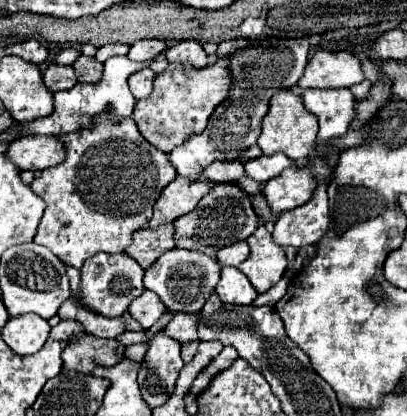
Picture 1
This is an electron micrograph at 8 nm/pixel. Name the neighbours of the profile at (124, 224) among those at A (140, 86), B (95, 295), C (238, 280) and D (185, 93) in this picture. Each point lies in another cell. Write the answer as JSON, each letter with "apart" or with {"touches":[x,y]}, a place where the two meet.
{"A":"apart","B":{"touches":[100,252]},"C":"apart","D":{"touches":[146,138]}}

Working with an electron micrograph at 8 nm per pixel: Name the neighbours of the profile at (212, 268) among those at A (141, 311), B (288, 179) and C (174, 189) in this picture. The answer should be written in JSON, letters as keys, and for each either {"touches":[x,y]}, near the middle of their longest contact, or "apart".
{"A":{"touches":[157,296]},"B":"apart","C":"apart"}

